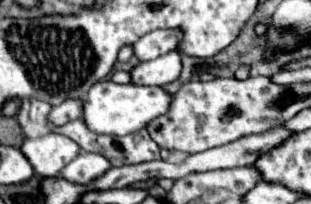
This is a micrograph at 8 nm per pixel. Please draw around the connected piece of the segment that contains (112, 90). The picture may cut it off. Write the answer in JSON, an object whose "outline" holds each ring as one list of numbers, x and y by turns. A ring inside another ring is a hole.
{"outline":[[101,81,91,87,87,97,83,99,83,123,93,133,103,135,129,135,147,127,157,115,163,115,169,109,171,95,161,87,141,87,141,85,117,85,113,81]]}

